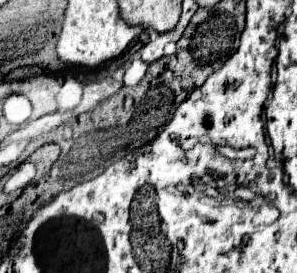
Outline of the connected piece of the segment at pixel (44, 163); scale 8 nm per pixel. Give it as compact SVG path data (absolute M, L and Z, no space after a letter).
M47 143L47 145L39 147L39 149L29 157L29 161L37 163L39 177L43 177L43 175L53 167L53 163L59 159L59 153L61 153L59 149L61 149L61 147L59 147L57 143Z

